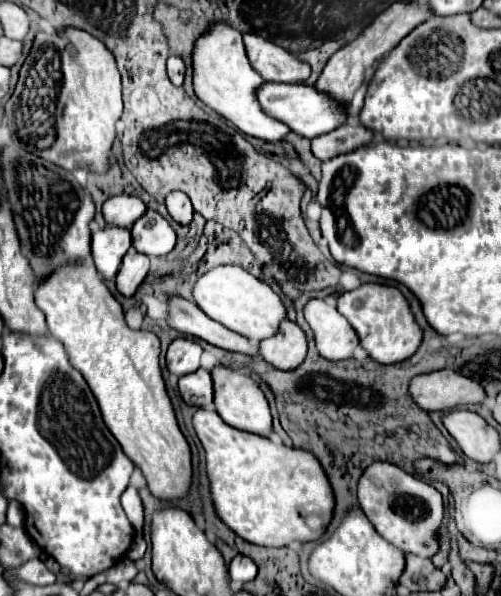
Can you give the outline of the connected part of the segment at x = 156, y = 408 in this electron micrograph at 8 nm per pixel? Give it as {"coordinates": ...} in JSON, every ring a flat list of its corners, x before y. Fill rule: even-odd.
{"coordinates":[[86,261,68,263,62,269,50,273,50,277,36,285,34,299,46,315,50,335,64,345,70,363,86,377,94,397,98,399,106,427,122,445,124,455,136,467,140,467,152,495,162,501,186,497,192,485,192,453,186,437,180,431,172,401,166,391,166,383,162,379,162,369,158,361,160,339,150,331,134,331,126,325,122,305,112,297,96,267]]}

